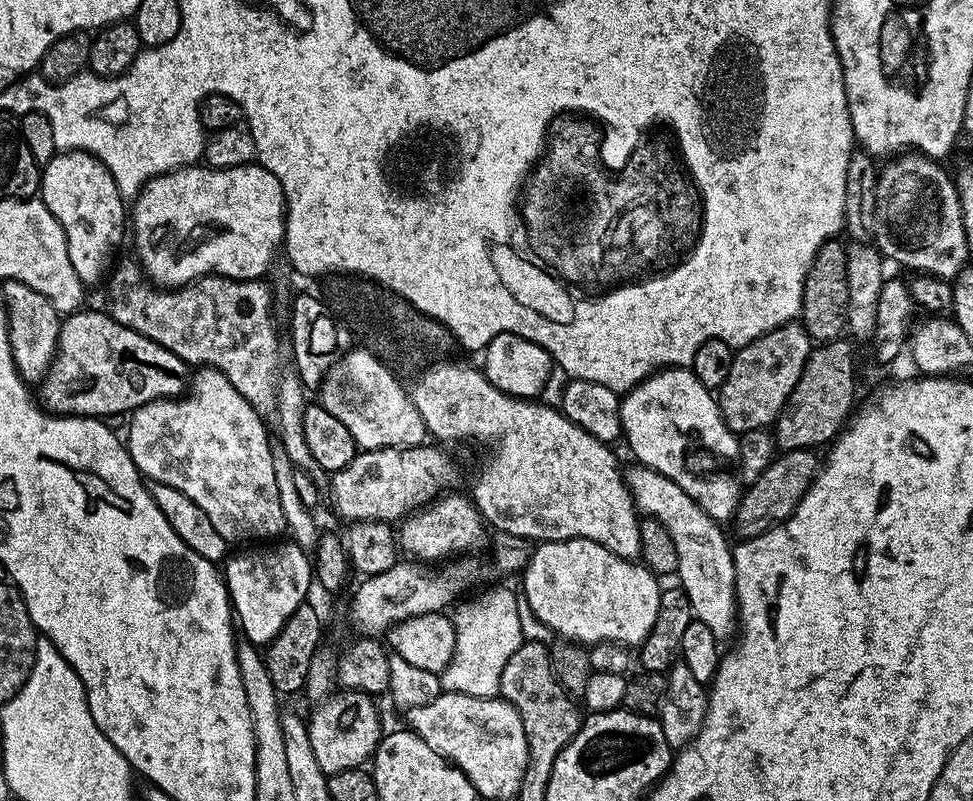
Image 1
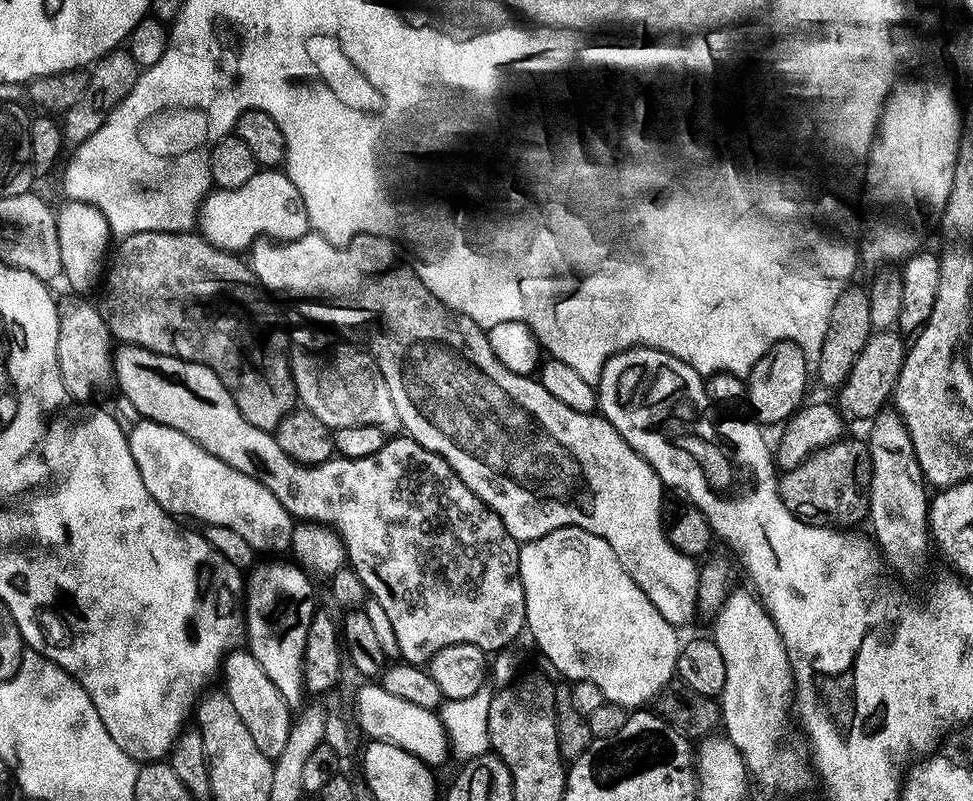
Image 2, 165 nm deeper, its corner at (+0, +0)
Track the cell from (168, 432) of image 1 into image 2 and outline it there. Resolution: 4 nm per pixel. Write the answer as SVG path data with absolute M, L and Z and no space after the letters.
M143 418L135 422L128 432L130 454L134 454L138 474L142 474L142 482L146 482L146 490L150 490L158 506L177 518L189 516L201 520L204 526L230 526L257 553L284 554L291 549L294 517L262 482L226 466L214 454L202 450L198 442L186 438L186 434L178 434L170 426Z

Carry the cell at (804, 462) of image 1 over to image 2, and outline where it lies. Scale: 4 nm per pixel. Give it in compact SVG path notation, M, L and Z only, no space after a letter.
M841 438L824 448L819 448L817 452L806 457L797 468L779 477L780 498L786 510L795 512L796 517L802 522L821 526L856 526L859 520L863 521L867 517L872 459L868 453L867 443L863 439L848 439Z

